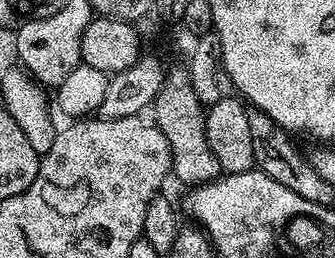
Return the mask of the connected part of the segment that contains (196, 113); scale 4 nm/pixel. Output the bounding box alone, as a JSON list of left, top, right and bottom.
[151,70,223,185]

